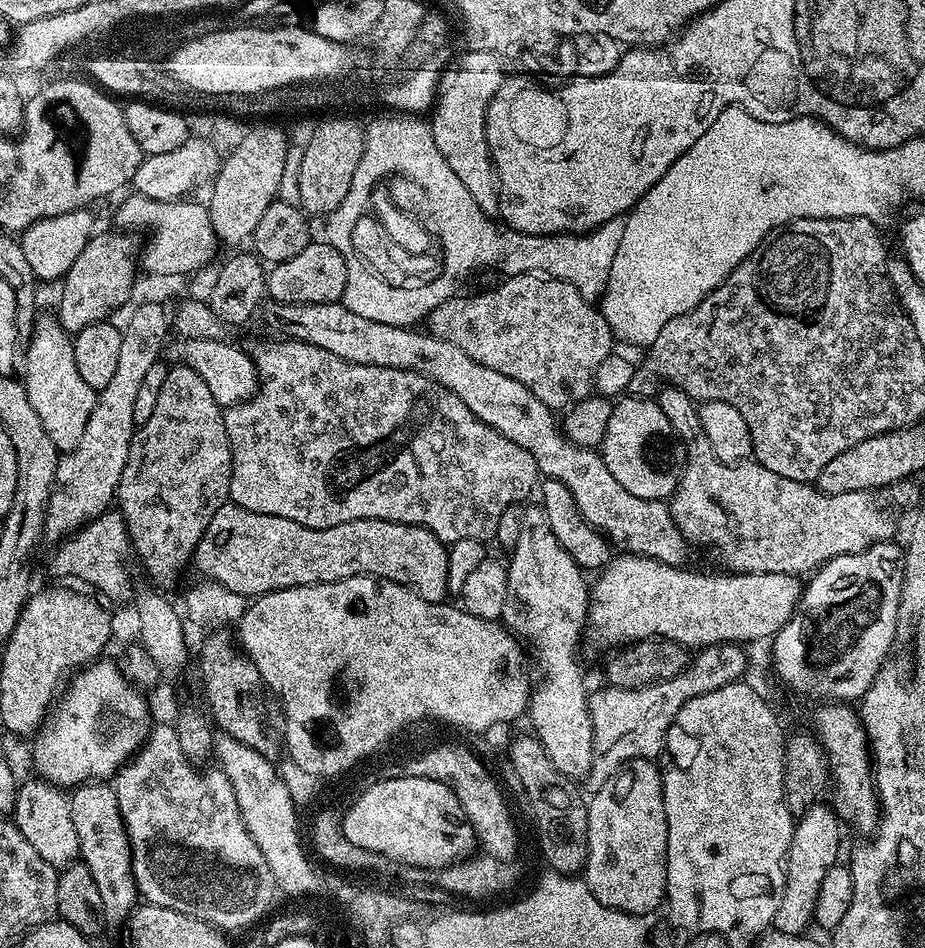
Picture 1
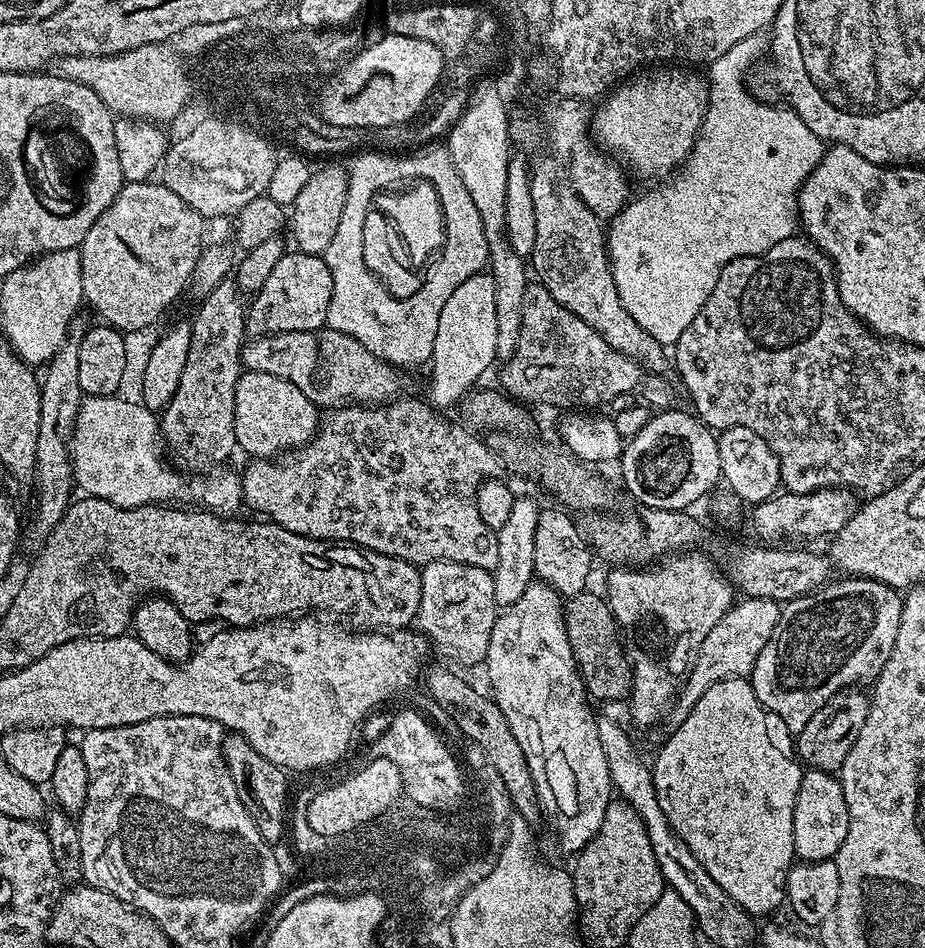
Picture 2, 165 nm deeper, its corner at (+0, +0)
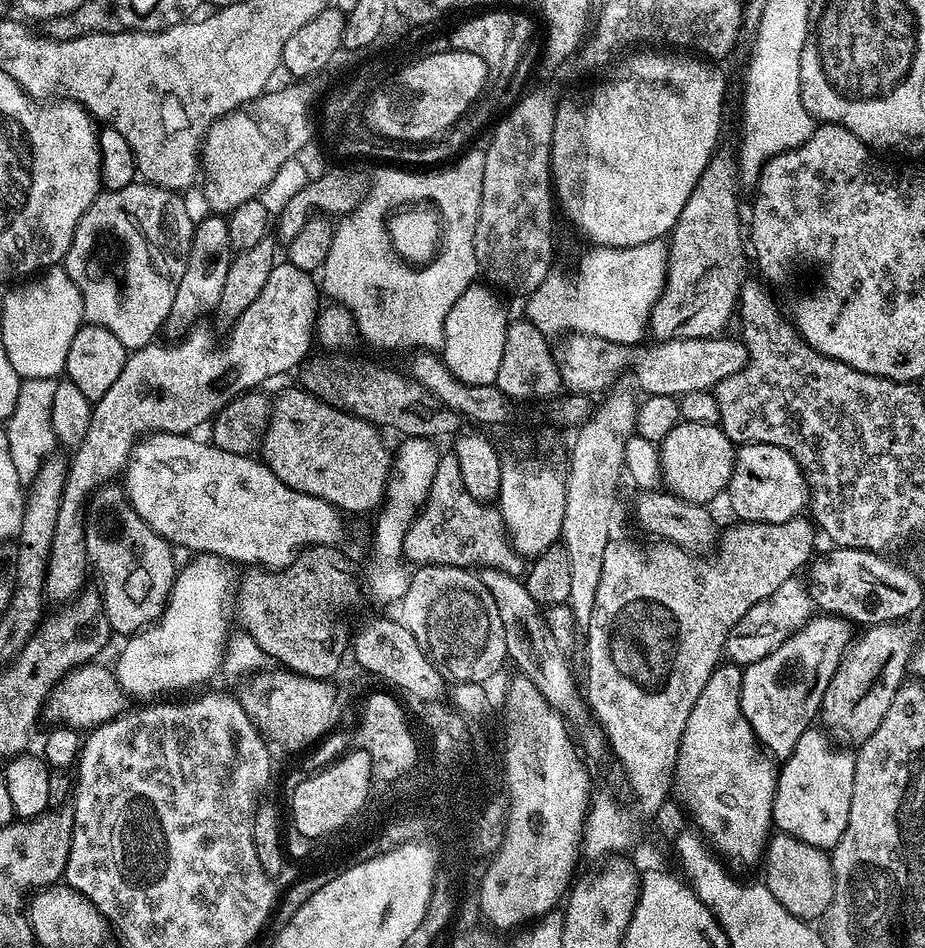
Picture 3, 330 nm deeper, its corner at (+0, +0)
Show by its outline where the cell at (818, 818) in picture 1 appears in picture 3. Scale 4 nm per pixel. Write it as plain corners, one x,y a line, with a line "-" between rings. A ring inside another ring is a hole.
820,726
807,728
802,738
798,738
794,754
779,765
772,811
772,823
779,831
825,850
831,850
838,838
842,838
842,830
850,822
856,769
855,755
832,748
831,739

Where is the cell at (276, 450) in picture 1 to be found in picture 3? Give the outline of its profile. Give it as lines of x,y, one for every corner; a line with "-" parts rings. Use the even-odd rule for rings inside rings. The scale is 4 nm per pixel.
455,454
441,455
422,513
413,520
411,530
403,533
402,556
412,566
445,564
469,570
493,568
518,577
526,572
525,557
514,550
499,507
483,504
466,494

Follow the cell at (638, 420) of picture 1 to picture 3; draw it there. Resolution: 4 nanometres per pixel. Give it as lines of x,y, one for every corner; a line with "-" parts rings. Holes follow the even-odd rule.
676,424
658,449
663,487
675,496
682,497
686,502
708,506
719,492
721,495
727,489
734,470
737,445
726,438
719,424

